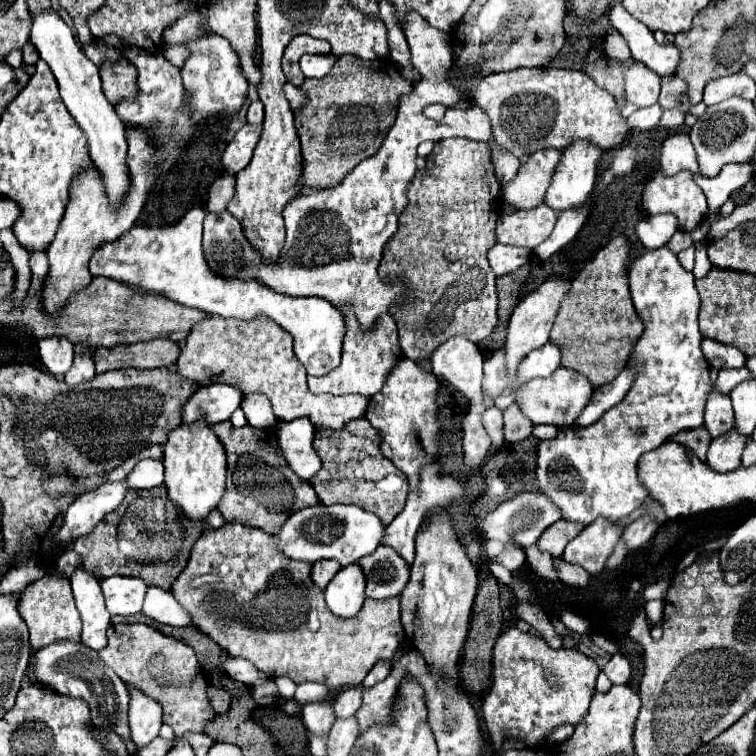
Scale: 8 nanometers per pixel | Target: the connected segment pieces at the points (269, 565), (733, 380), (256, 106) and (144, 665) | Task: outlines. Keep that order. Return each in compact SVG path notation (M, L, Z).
M225 523L221 529L207 529L203 531L203 535L197 539L197 543L193 545L191 549L191 557L189 557L189 563L187 567L181 571L181 575L175 579L173 587L171 587L171 593L173 597L183 605L183 609L191 615L193 619L193 625L209 635L217 645L221 645L229 655L233 657L241 657L241 659L247 659L251 661L259 671L263 671L265 675L269 677L279 677L279 675L287 675L291 681L295 683L307 683L307 681L313 681L313 683L323 683L327 685L329 689L343 689L343 687L349 687L349 685L359 685L365 675L373 669L373 665L377 661L389 661L397 647L405 641L405 629L401 625L401 605L399 605L399 597L393 597L393 599L381 599L381 601L373 601L373 599L365 599L363 603L363 611L357 613L353 619L337 619L325 605L325 599L323 599L323 591L309 579L309 571L311 571L311 565L309 563L297 563L293 559L285 559L283 555L277 555L277 547L273 547L273 535L265 535L263 531L257 531L255 527L245 527L241 523Z
M741 367L741 369L721 369L715 387L721 393L729 393L735 385L739 385L745 379L753 379L753 375L751 375L751 371L747 367Z
M255 101L247 109L247 123L263 123L263 105L261 101Z
M141 623L109 625L107 639L109 643L99 651L99 657L127 685L137 687L163 707L163 723L173 727L177 737L187 731L205 733L205 725L215 715L215 711L207 699L207 681L201 673L195 651L189 645Z

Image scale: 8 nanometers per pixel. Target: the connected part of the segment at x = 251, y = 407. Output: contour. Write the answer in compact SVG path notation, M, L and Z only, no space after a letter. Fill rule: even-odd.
M253 393L253 395L245 397L241 403L241 409L245 411L249 425L255 429L265 429L265 427L271 427L277 423L273 409L269 407L269 401L261 393Z

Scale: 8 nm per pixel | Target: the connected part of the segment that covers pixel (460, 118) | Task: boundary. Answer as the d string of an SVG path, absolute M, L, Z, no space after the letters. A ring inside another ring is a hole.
M409 15L405 37L413 69L417 69L423 79L415 83L411 95L401 97L397 121L379 153L373 159L361 161L337 187L303 193L285 207L283 215L287 223L287 239L281 247L281 259L277 261L267 261L261 253L249 251L249 245L241 245L241 233L233 233L241 231L241 223L231 213L209 213L203 227L203 247L231 247L231 251L241 253L241 265L227 265L227 261L223 261L223 251L203 251L207 265L215 275L225 279L255 279L285 295L325 297L339 309L351 305L361 329L369 331L383 313L389 313L393 305L401 305L405 301L405 279L383 279L379 277L377 267L381 263L385 243L395 235L397 219L405 209L405 191L417 171L415 157L419 143L439 141L441 137L485 141L491 147L491 159L499 183L503 185L515 179L521 163L515 155L497 155L497 145L493 143L493 135L489 135L489 119L485 119L477 107L469 107L467 111L451 109L461 99L457 88L444 78L453 62L451 35L429 27L429 23L425 23L419 15ZM429 103L441 103L449 108L449 113L441 121L427 119L421 111Z

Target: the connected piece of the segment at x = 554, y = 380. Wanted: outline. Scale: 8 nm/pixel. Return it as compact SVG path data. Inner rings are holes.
M559 367L549 377L539 377L529 383L525 383L521 389L515 391L515 401L521 403L521 411L525 411L525 417L529 417L535 425L557 425L557 427L569 427L575 423L577 415L585 409L593 395L591 381L567 367Z

